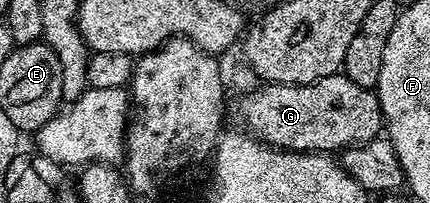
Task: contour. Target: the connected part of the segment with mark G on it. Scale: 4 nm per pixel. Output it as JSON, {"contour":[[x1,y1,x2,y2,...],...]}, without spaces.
{"contour":[[342,73,322,77,311,84,268,82,259,86,238,96,235,119,246,134,269,147,304,153,339,153,357,143,380,138,384,130,378,94,370,87,349,81]]}

